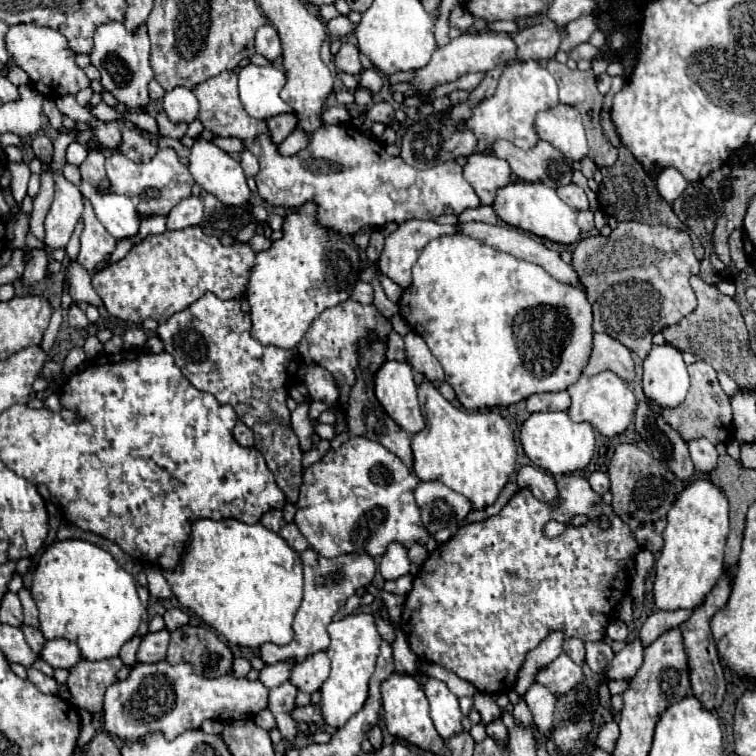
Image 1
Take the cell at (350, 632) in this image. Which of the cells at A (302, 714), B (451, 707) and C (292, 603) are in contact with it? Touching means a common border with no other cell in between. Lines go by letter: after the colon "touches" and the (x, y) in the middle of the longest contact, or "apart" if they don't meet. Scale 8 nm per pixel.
A: touches (321, 714)
B: apart
C: apart

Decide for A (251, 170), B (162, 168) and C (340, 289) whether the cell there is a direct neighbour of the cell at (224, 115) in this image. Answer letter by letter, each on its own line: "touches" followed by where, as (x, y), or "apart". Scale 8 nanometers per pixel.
A: touches (256, 158)
B: apart
C: touches (317, 216)

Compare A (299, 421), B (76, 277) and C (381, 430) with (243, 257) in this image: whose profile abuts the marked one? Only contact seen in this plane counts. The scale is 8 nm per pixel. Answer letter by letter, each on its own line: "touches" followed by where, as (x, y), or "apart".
A: apart
B: touches (95, 290)
C: apart

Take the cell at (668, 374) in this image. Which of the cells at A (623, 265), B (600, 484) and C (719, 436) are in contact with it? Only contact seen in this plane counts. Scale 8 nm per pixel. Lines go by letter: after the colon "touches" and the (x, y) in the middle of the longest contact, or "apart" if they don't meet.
A: touches (648, 352)
B: apart
C: touches (686, 393)

